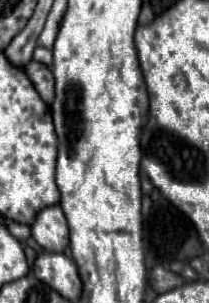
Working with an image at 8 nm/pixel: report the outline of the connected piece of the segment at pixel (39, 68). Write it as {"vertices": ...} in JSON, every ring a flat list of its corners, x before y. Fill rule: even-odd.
{"vertices":[[32,61,32,67,26,67,26,75,34,83,40,97,50,105,54,101,54,75,52,75,52,71,46,65]]}

